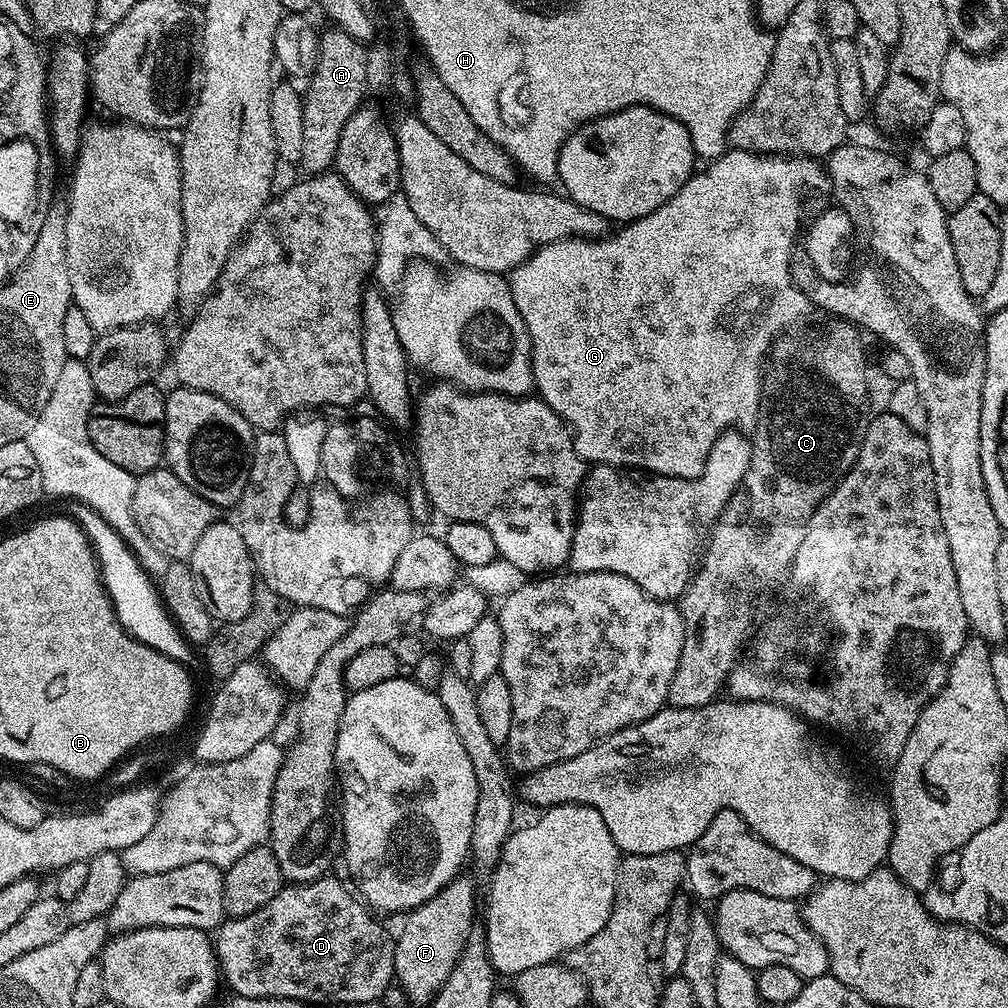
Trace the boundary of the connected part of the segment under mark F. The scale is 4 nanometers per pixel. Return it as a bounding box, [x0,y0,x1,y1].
[394,874,477,1005]

